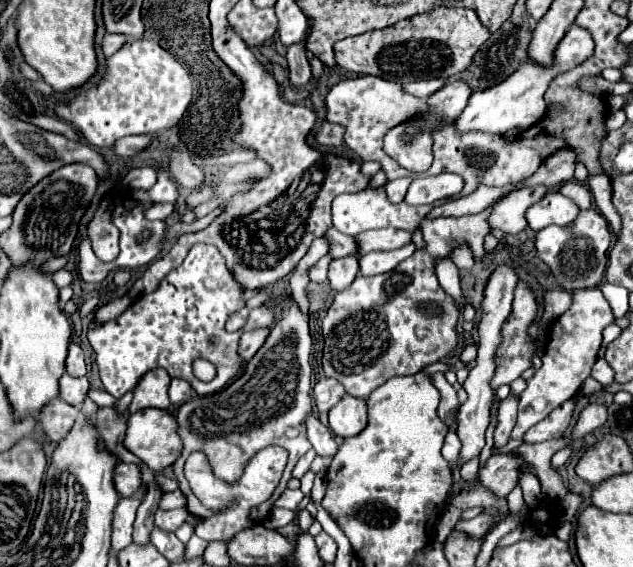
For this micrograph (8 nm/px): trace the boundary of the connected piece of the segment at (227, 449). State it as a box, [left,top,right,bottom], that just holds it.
[173,299,313,519]

